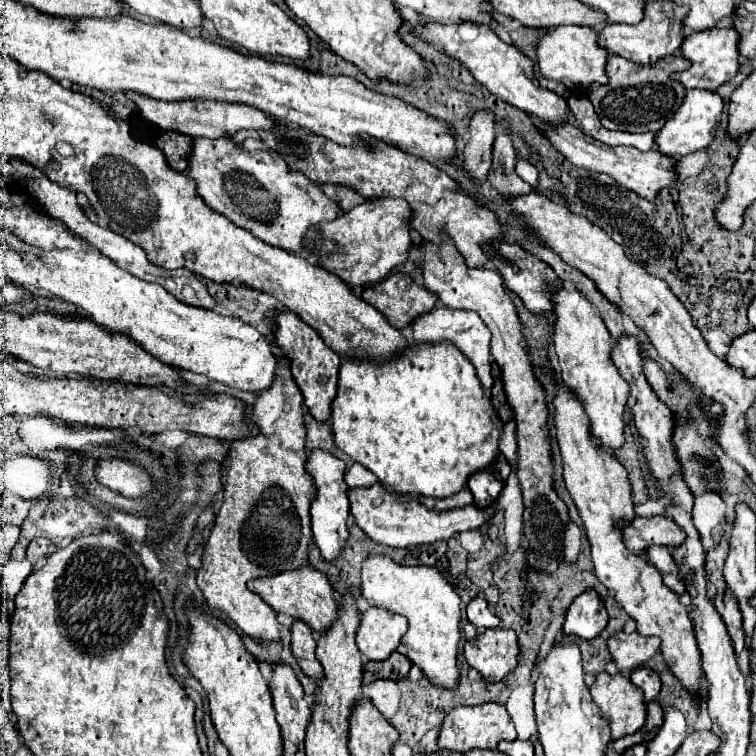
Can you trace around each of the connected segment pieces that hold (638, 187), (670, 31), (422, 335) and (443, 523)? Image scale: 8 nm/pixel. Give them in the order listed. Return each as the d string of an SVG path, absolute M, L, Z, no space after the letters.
M565 124L561 128L543 126L541 130L571 164L579 168L587 168L591 172L603 172L615 178L621 186L637 192L645 200L655 200L663 188L675 188L679 184L677 170L675 170L677 160L667 158L665 154L659 154L655 148L649 152L639 152L629 146L605 146L603 142L595 142L593 138L587 138L587 134L583 134L575 124Z
M647 2L645 18L639 24L607 24L599 34L599 44L611 54L619 54L637 64L659 62L679 52L683 44L683 18L687 18L685 6L677 6L675 2Z
M435 308L419 318L415 318L411 322L411 332L417 344L437 344L437 342L451 342L455 344L467 358L469 362L475 366L477 376L483 384L485 390L489 390L493 386L493 378L491 378L491 350L489 350L489 340L491 340L491 332L489 328L483 324L483 320L469 310L451 310L451 308Z
M375 484L369 488L349 488L349 502L351 502L351 514L357 526L373 542L387 544L393 548L431 544L437 540L449 540L451 536L463 530L475 530L487 522L487 518L493 514L493 508L495 508L495 506L489 506L487 510L481 510L477 506L467 506L459 510L435 512L435 510L427 510L421 502L413 500L411 496L395 496L393 492L385 490L381 484Z

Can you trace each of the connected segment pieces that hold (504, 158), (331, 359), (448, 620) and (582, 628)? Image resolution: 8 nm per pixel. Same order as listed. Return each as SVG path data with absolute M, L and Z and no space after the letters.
M497 122L497 138L493 144L493 166L489 172L489 182L505 198L517 198L533 190L515 174L515 162L517 156L511 142L509 122Z
M281 310L273 318L273 336L275 336L277 348L289 360L291 374L293 374L297 386L301 388L305 406L317 420L329 420L331 402L337 392L337 372L339 372L341 358L331 348L325 346L325 342L317 330L313 330L309 324L305 324L299 316L295 316L289 310Z
M387 556L367 558L361 570L361 594L369 604L391 610L409 620L409 630L401 638L397 650L419 666L431 684L439 688L459 686L461 668L457 662L457 644L461 638L461 600L437 568L401 566Z
M587 590L573 600L567 610L567 620L563 626L565 636L579 636L585 640L597 638L609 622L607 610L599 600L595 590Z

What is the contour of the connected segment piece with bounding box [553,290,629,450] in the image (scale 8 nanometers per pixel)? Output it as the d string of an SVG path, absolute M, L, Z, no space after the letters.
M559 290L553 296L555 302L555 332L553 346L559 358L561 382L579 398L585 414L591 420L591 436L601 442L607 450L617 450L625 442L625 404L629 398L629 384L621 378L619 370L611 362L613 340L607 326L593 310L593 306L579 294L569 290Z

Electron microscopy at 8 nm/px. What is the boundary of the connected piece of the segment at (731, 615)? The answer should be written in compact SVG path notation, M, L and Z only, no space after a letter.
M725 590L723 594L717 594L715 608L717 608L717 612L721 614L721 618L723 618L725 626L727 626L727 632L731 636L735 654L741 654L741 650L745 648L745 634L743 634L743 624L741 624L741 612L739 612L739 606L737 606L737 602L731 596L729 590Z

